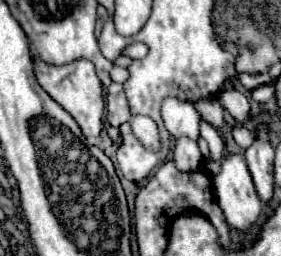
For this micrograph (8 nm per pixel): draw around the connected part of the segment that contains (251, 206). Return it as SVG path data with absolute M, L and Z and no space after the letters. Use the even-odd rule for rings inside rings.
M228 154L222 160L220 172L214 176L212 184L216 202L222 208L226 222L238 230L250 228L262 210L262 202L260 196L256 196L256 186L244 156Z

